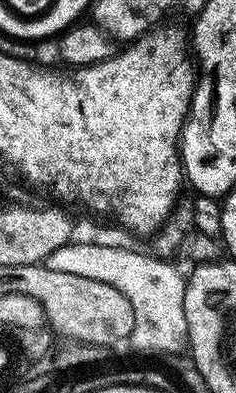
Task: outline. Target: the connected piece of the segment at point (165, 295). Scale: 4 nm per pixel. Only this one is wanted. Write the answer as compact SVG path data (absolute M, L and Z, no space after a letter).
M70 242L48 255L44 263L49 270L78 275L80 278L94 279L96 282L108 283L116 287L132 305L134 329L129 340L131 347L133 346L142 353L178 353L181 350L183 352L189 344L187 317L184 315L187 278L172 264L162 260L162 257L153 256L140 253L135 248L103 247Z

